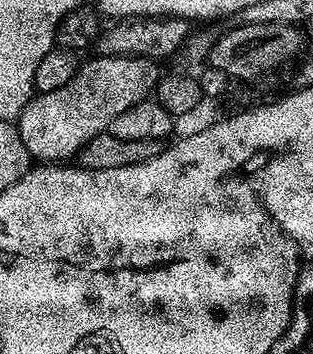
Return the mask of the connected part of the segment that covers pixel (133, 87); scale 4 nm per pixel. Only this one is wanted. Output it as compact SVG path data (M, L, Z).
M93 56L90 62L80 63L77 75L63 88L55 88L55 92L34 93L29 102L22 108L20 118L16 119L17 130L23 136L23 144L27 144L30 159L41 164L61 164L72 156L80 155L81 149L95 136L108 131L111 120L127 112L135 104L146 101L157 89L159 77L158 63L146 56L143 58L124 58L123 56Z

